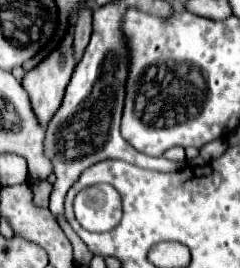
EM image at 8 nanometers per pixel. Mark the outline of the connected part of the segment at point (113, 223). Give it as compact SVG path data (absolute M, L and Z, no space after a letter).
M91 185L75 197L75 217L87 231L111 231L119 225L121 215L121 195L113 185Z

